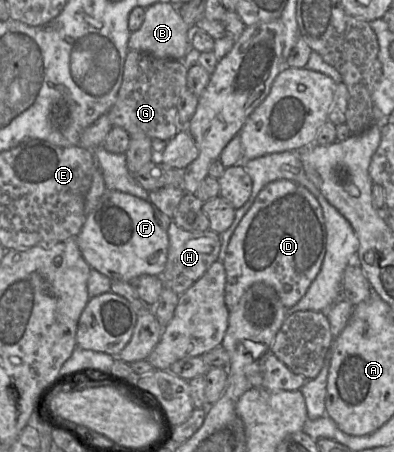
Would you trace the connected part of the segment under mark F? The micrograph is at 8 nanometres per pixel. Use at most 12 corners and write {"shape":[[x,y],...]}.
{"shape":[[107,190],[76,240],[111,280],[161,276],[171,219]]}

